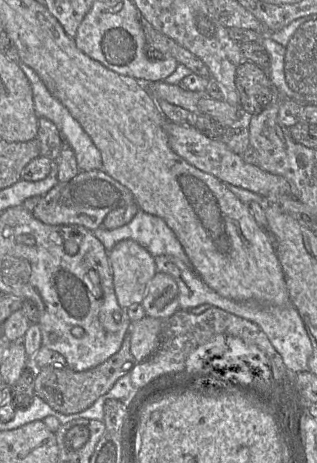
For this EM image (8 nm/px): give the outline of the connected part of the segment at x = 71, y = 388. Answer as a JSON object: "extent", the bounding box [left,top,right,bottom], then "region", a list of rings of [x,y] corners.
{"extent":[34,334,136,415],"region":[[[127,334],[117,353],[104,363],[83,372],[75,372],[68,367],[47,366],[37,369],[34,382],[34,393],[53,410],[71,415],[90,408],[95,401],[105,395],[124,375],[130,373],[136,361],[130,351],[130,336]]]}

